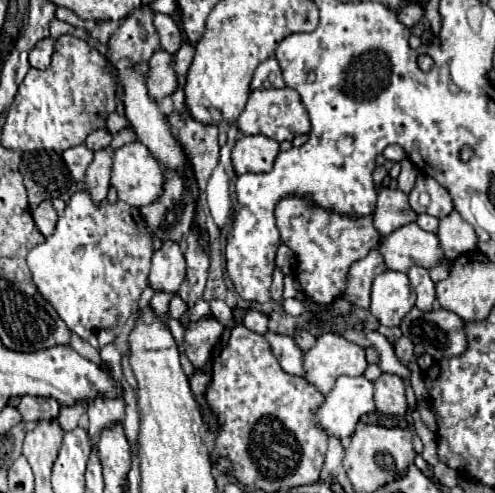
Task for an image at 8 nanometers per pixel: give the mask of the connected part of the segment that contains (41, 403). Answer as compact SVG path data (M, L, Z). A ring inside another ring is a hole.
M22 396L18 404L18 412L24 422L32 420L50 420L56 418L60 412L60 404L52 398L36 398L36 396Z

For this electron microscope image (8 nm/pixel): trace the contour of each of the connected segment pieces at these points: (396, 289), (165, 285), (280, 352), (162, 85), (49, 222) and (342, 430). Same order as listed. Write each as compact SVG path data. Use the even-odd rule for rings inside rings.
M386 270L376 276L372 286L372 304L370 312L384 326L398 326L400 320L414 306L416 296L410 290L410 280L402 272Z
M164 242L160 250L154 252L154 266L150 270L150 286L156 292L168 292L168 294L178 294L178 288L186 276L186 260L176 242Z
M266 332L266 338L272 346L274 356L278 358L282 370L286 374L294 374L294 376L304 376L304 352L298 348L298 344L294 342L294 338L286 338L274 332Z
M158 50L152 58L150 58L150 70L146 74L146 82L148 82L148 92L154 100L164 100L166 96L172 96L178 88L178 78L174 72L174 64L172 64L172 54Z
M50 200L40 202L40 206L38 206L36 210L32 210L32 216L34 216L34 222L36 222L38 230L40 230L46 238L52 236L52 232L54 232L54 228L56 228L56 222L58 222L58 214L56 214L52 202L50 202Z
M340 376L316 412L316 422L336 438L348 438L362 414L374 412L374 384L364 376Z

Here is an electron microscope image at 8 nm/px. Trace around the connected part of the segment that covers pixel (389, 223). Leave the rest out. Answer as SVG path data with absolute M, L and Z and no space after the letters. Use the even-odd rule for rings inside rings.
M380 188L378 190L378 204L374 210L374 226L382 236L394 232L396 228L410 224L416 220L416 212L412 212L408 204L408 194L402 190Z

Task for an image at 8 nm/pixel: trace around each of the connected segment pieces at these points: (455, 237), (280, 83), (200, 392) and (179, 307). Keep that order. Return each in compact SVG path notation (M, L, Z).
M456 210L440 218L440 228L436 234L440 238L444 254L450 260L456 260L464 252L472 252L478 246L478 236L474 228L466 220L462 220L462 216Z
M268 58L266 62L262 62L256 72L254 78L250 82L250 90L266 90L266 88L284 88L284 80L282 80L282 72L280 66L276 62L276 58Z
M194 370L194 374L190 376L190 388L194 396L204 396L208 382L210 382L210 374L206 374L204 370Z
M178 296L170 298L170 304L168 304L168 318L180 320L180 316L184 314L184 310L186 310L186 304L184 304Z

